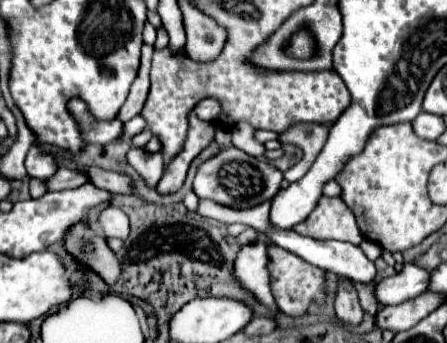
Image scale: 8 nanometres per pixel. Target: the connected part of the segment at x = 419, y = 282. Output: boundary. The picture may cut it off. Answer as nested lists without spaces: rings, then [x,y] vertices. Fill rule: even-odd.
[[[405,264],[401,268],[401,272],[381,280],[375,286],[375,298],[379,304],[383,306],[391,306],[391,304],[399,304],[405,302],[409,298],[415,298],[419,294],[425,292],[429,282],[429,272],[415,266],[415,264]]]

